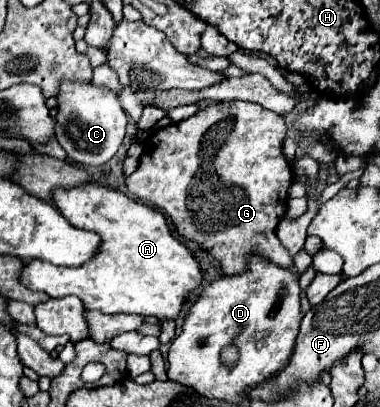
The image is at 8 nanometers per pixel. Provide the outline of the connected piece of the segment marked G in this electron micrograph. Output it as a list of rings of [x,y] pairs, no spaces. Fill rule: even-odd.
[[[220,101],[202,107],[186,121],[172,123],[156,129],[144,141],[144,153],[138,169],[126,177],[128,191],[162,213],[172,217],[176,231],[186,239],[192,239],[212,253],[226,275],[246,273],[250,255],[260,255],[266,261],[298,273],[290,251],[276,237],[276,227],[286,215],[288,189],[294,183],[290,163],[282,153],[282,141],[286,137],[284,119],[250,101]]]

